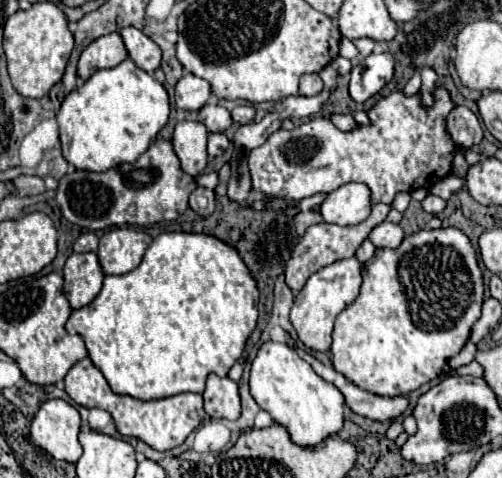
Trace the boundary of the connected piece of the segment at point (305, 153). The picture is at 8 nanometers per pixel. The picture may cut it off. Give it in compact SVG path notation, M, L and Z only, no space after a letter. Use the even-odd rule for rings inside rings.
M440 83L436 85L432 97L434 97L434 103L424 105L422 93L404 95L400 89L392 91L370 107L368 111L370 125L356 125L352 131L346 131L346 133L334 127L328 117L314 117L302 123L300 127L294 127L292 131L278 129L266 139L264 145L252 149L248 157L252 189L260 191L266 197L300 201L316 193L332 193L344 183L364 183L370 189L372 205L376 203L392 205L394 197L402 191L410 193L414 189L430 189L440 179L452 175L452 161L454 161L454 155L458 153L458 145L452 141L446 129L446 119L450 111L456 107L456 103L452 101L450 91L442 87Z

